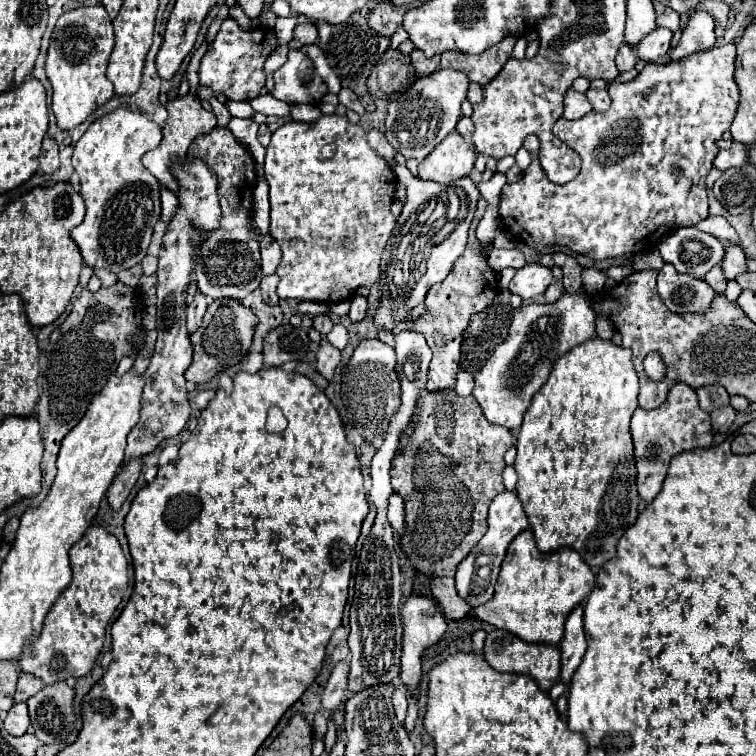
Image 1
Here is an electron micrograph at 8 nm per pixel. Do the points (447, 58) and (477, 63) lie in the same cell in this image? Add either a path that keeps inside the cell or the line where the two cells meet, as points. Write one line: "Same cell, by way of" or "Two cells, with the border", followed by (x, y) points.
Same cell, by way of (462, 60)

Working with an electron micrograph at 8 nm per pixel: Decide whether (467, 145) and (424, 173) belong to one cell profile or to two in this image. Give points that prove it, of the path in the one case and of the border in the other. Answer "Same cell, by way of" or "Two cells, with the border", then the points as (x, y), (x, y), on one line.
Same cell, by way of (447, 160)

